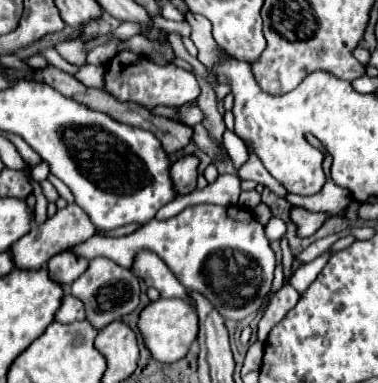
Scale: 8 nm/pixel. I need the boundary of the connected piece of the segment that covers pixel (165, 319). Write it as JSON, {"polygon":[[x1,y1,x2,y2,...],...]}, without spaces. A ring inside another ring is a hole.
{"polygon":[[159,299,149,303,141,313,137,327,143,335,145,347,159,363,173,363,187,355,189,345,197,339,197,313,195,309,181,299]]}

